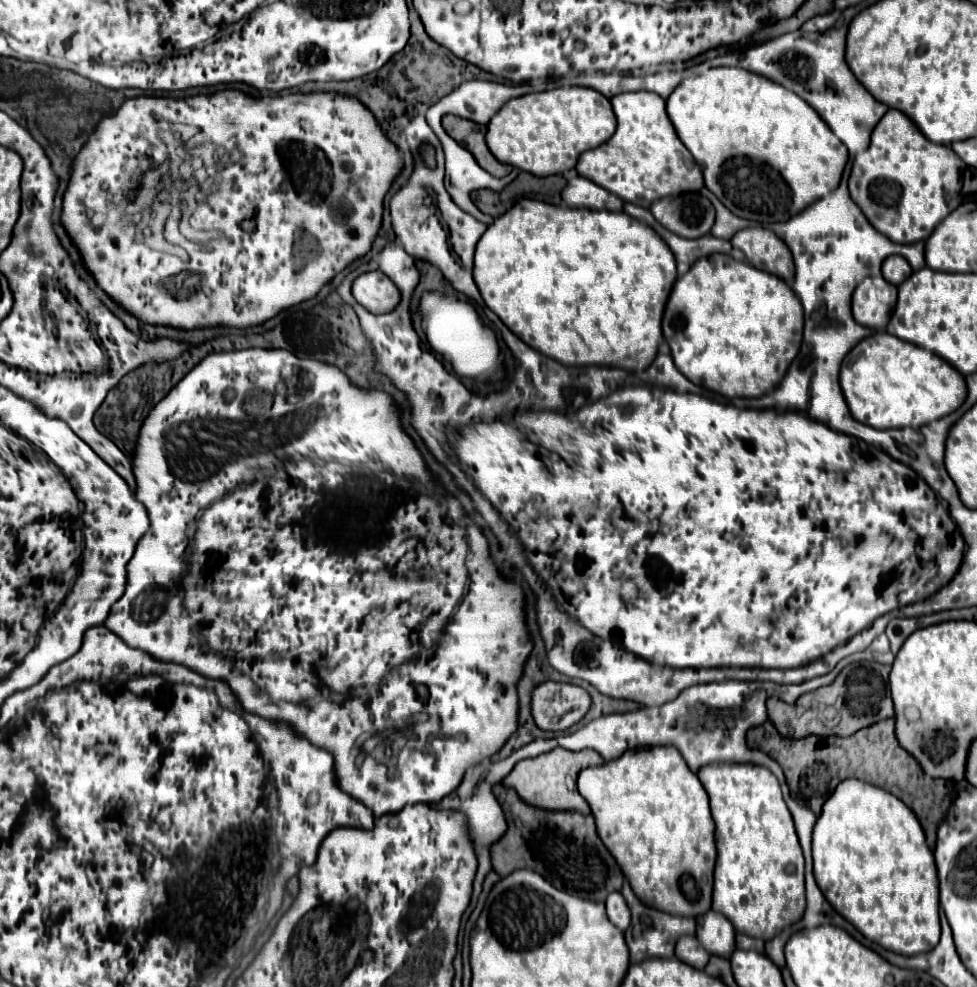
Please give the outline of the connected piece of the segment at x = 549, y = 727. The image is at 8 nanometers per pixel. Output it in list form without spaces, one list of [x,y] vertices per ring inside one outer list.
[[[546,681],[532,693],[532,717],[544,731],[566,731],[590,709],[592,699],[586,689],[574,683]]]

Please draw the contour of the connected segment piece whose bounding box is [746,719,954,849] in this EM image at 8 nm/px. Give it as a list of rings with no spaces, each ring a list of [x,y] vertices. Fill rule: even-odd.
[[[892,719],[860,729],[848,739],[846,737],[814,737],[814,735],[804,737],[804,739],[784,739],[776,731],[776,727],[770,721],[766,721],[764,725],[752,727],[746,733],[746,743],[750,749],[760,749],[778,761],[778,765],[782,767],[786,775],[786,783],[790,787],[792,799],[798,801],[800,805],[806,805],[816,815],[820,815],[824,801],[838,787],[838,783],[850,777],[890,791],[918,815],[926,831],[926,841],[930,849],[934,849],[938,825],[946,817],[948,807],[952,803],[954,783],[944,781],[944,779],[930,779],[924,775],[920,765],[916,765],[914,757],[908,757],[908,753],[900,749],[894,737]],[[832,757],[834,757],[834,765],[832,765]],[[946,795],[948,795],[948,801],[946,801]]]

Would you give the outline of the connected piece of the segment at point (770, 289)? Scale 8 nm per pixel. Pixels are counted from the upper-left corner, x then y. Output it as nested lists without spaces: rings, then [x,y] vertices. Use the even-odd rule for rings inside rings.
[[[720,253],[702,257],[686,275],[678,277],[662,319],[664,339],[670,345],[672,359],[688,381],[724,397],[748,399],[762,397],[780,385],[792,359],[800,351],[802,329],[804,313],[800,309],[800,301],[780,277]]]

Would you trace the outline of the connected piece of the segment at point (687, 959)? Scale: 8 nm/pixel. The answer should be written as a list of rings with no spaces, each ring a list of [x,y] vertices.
[[[682,937],[676,945],[676,957],[682,963],[692,965],[694,969],[704,969],[710,959],[710,953],[696,941],[696,937]]]

